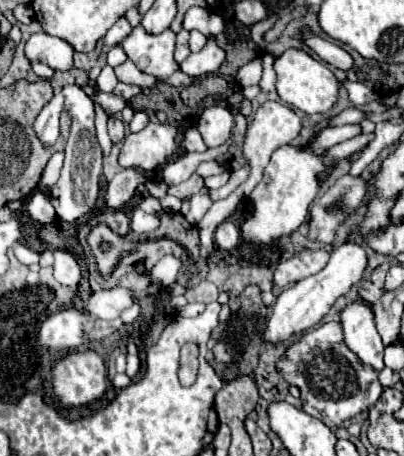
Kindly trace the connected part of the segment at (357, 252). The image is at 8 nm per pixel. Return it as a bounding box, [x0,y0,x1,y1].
[263,240,369,346]

